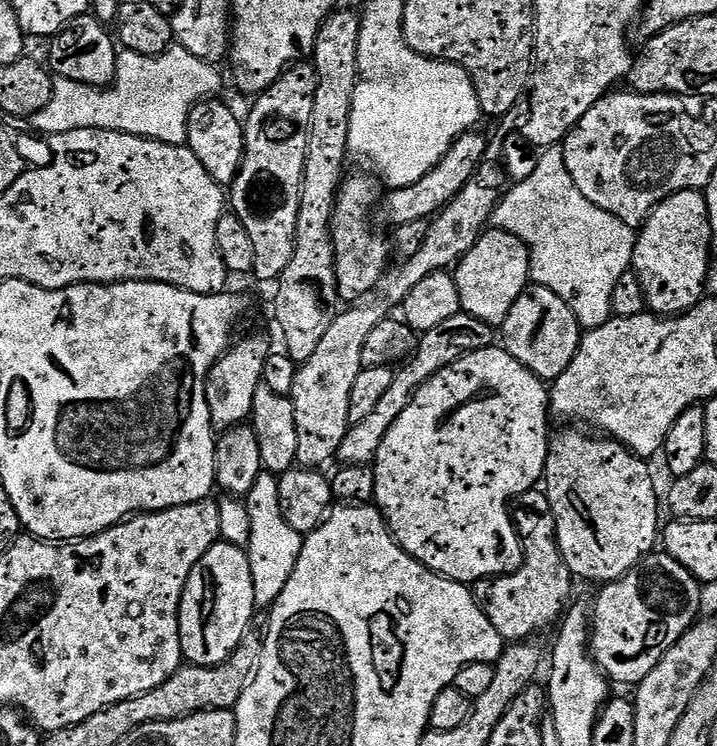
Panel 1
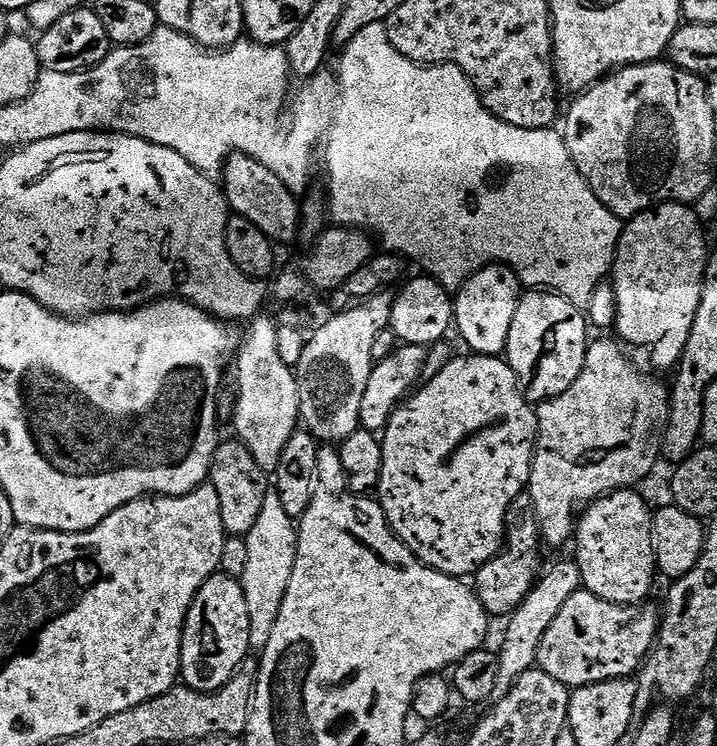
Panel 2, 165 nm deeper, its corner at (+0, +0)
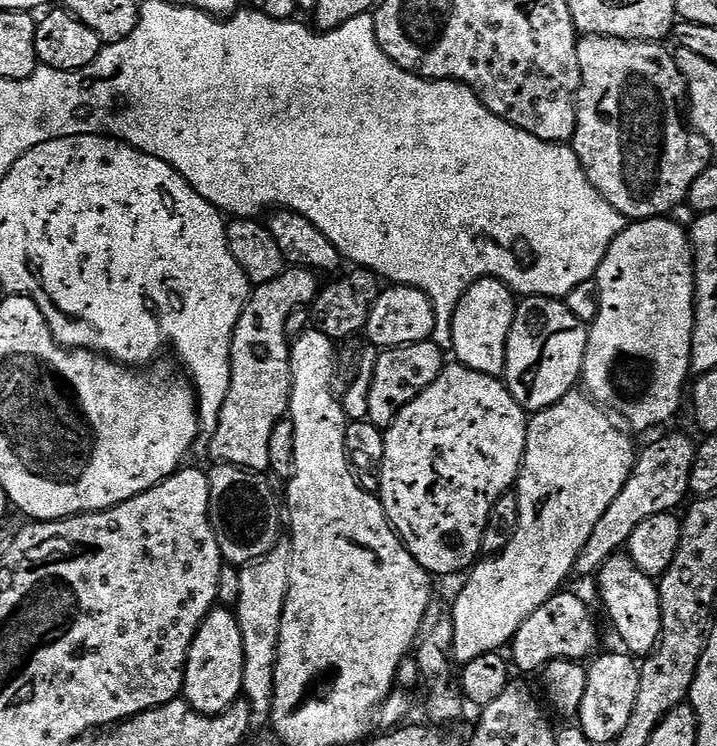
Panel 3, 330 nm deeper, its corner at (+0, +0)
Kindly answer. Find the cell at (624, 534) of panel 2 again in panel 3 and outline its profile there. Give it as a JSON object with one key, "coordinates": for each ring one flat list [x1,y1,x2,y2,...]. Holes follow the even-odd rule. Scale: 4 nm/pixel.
{"coordinates":[[627,554,611,556,600,567,598,581,600,580,600,600,608,611,608,620,612,628,624,639,623,647,633,657,644,658,653,652,656,643,660,641,662,630,662,606,660,605,660,589,657,581,647,576,632,562]]}

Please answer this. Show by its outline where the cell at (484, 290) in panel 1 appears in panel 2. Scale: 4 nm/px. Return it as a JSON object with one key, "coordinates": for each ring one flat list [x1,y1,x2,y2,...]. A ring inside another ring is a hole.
{"coordinates":[[487,264,465,282,454,296,454,328,478,356,503,357,508,347,510,322,522,295,522,285,507,264]]}

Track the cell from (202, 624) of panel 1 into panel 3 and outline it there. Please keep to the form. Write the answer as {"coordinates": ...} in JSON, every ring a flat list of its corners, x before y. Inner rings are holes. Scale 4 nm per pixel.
{"coordinates":[[224,606,213,608,188,651,188,665,184,667,183,699,203,716,217,716,241,699,244,690,244,651,242,630,235,611]]}

